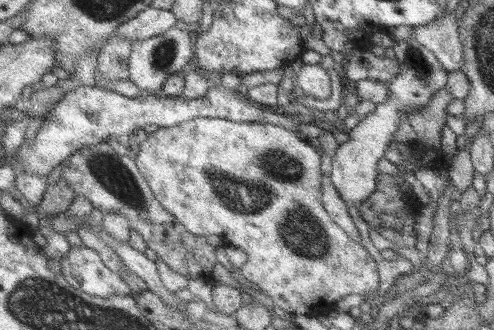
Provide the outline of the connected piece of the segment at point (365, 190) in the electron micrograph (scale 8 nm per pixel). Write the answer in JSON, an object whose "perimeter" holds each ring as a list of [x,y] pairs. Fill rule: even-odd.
{"perimeter":[[[411,39],[408,41],[390,42],[400,64],[397,76],[387,83],[388,97],[382,104],[377,104],[372,113],[364,116],[359,124],[348,133],[348,141],[340,144],[332,156],[331,182],[347,206],[360,208],[376,190],[376,166],[390,145],[399,128],[400,114],[416,112],[432,100],[438,90],[445,88],[448,72],[437,62],[428,49],[418,47]]]}

